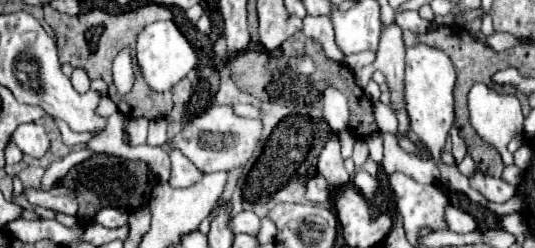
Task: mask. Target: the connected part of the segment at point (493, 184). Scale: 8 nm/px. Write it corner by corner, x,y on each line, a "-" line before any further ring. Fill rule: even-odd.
475,170
475,176
471,178
471,186
475,190
479,190
489,202
497,202
497,204
507,202
517,192
517,188
507,184
505,180
493,178
493,176
485,176
483,172
477,172
477,170

